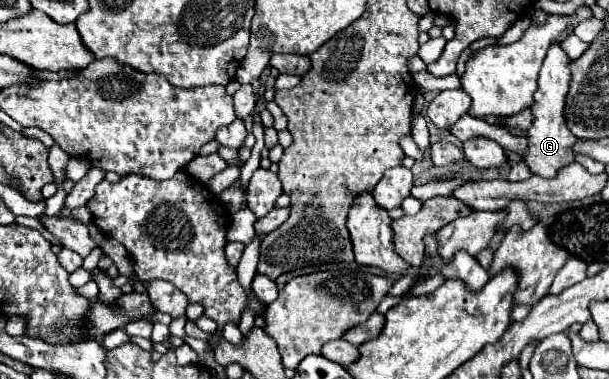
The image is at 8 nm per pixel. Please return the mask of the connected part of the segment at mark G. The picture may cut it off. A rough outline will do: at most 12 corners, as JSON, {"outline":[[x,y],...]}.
{"outline":[[553,43],[533,95],[525,163],[555,177],[575,161],[565,121],[571,59]]}

